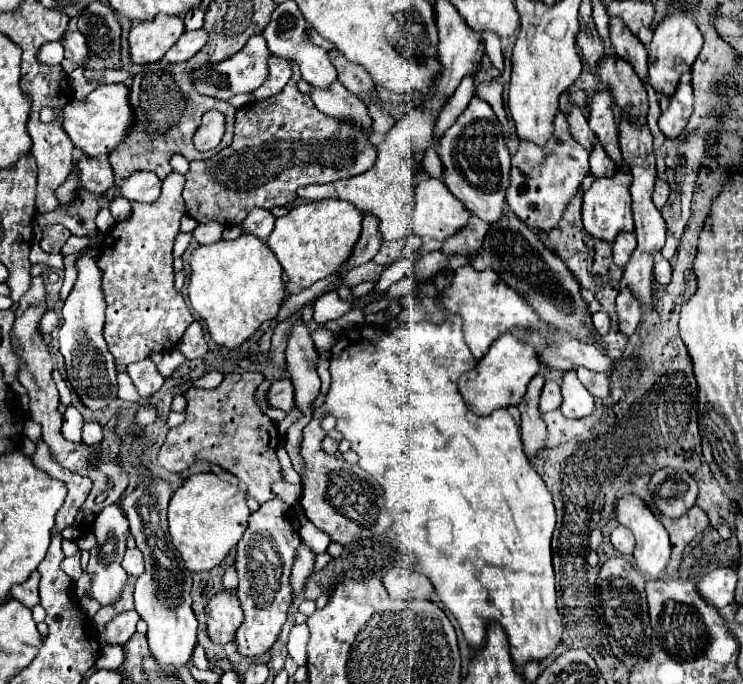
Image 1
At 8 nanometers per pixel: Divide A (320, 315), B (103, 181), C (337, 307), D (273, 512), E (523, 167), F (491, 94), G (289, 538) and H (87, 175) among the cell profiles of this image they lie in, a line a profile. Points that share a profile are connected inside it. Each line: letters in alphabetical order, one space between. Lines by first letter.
A C
B H
D G
E
F

